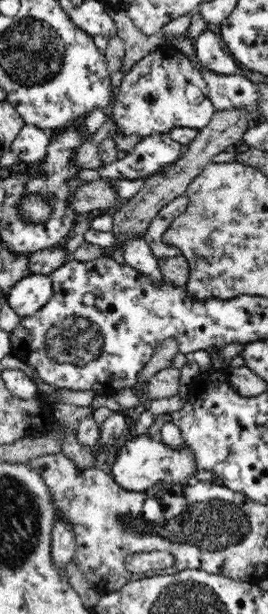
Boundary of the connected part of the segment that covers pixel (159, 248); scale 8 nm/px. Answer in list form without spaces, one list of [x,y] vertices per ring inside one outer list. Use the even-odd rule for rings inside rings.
[[[182,194],[165,205],[152,220],[144,239],[146,239],[157,258],[180,255],[181,250],[178,247],[164,243],[164,235],[166,231],[170,230],[173,221],[186,211],[188,203],[190,203],[190,198],[188,198],[188,195]]]

